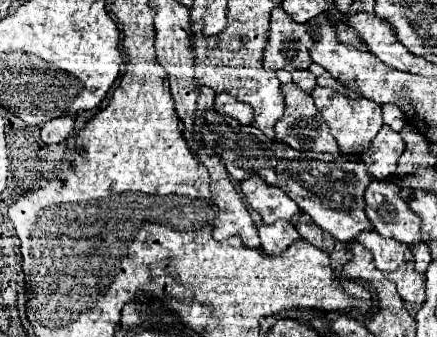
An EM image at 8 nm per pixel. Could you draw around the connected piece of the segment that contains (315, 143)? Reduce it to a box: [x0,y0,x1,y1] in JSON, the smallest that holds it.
[275,83,339,155]

